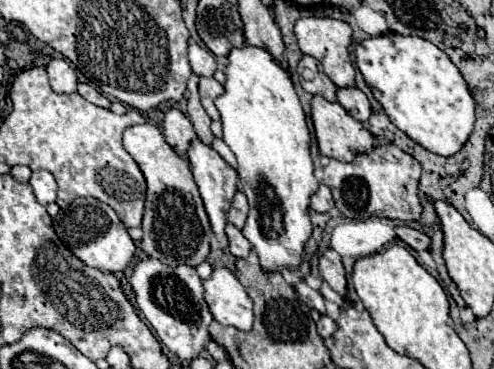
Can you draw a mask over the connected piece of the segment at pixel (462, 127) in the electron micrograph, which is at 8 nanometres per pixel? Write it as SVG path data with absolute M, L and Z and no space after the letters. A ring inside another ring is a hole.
M379 35L355 47L357 67L383 105L391 123L427 151L449 157L469 139L475 123L475 99L449 55L421 37Z

